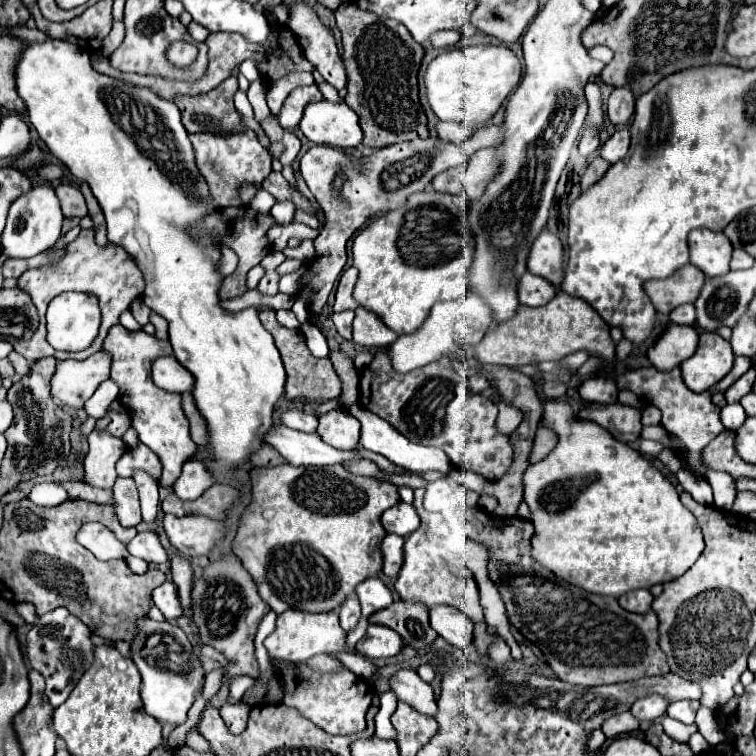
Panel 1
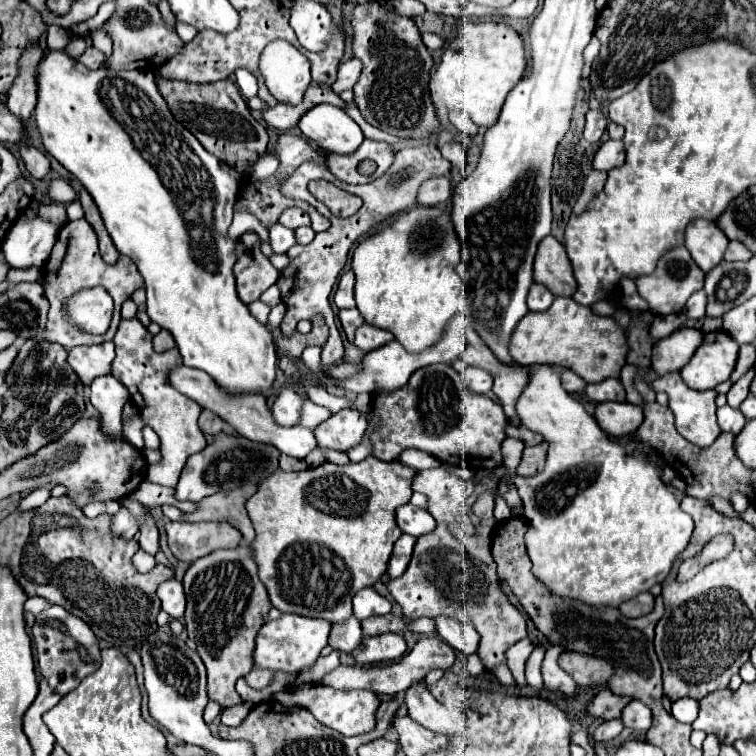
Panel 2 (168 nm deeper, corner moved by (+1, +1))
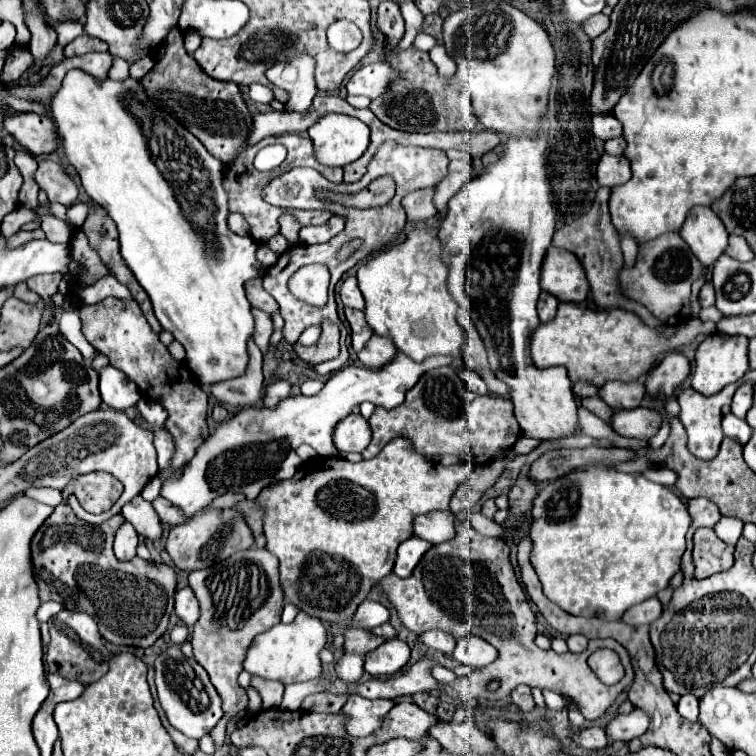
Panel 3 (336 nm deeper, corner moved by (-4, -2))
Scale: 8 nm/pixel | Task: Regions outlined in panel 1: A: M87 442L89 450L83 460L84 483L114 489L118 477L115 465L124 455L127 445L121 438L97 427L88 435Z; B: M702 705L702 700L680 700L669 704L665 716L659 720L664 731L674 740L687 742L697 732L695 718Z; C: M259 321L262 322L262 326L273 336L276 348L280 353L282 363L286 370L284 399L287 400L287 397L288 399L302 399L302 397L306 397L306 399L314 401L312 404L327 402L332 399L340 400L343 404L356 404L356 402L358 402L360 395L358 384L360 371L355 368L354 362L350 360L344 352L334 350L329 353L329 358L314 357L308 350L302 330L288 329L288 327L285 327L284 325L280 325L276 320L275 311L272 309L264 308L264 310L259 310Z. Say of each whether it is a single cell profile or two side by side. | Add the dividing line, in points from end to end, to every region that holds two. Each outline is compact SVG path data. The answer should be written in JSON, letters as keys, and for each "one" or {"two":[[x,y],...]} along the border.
{"A":"one","B":{"two":[[665,716],[670,716],[686,724],[694,724]]},"C":{"two":[[329,357],[332,367],[340,380],[339,399]]}}

